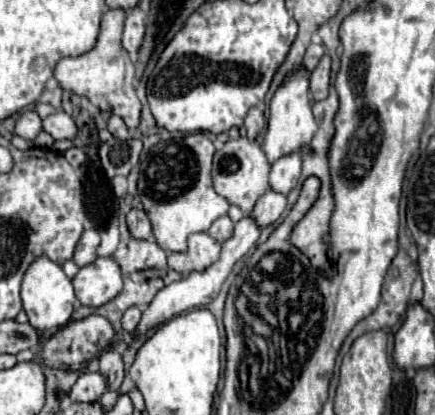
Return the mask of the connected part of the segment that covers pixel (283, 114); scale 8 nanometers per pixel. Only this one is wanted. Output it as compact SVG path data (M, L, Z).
M301 67L299 71L287 75L283 85L277 89L277 93L271 99L271 115L263 141L263 151L267 153L269 163L275 163L279 157L295 153L303 145L309 145L315 133L317 133L317 123L311 115L311 105L309 105L309 81L305 69Z

